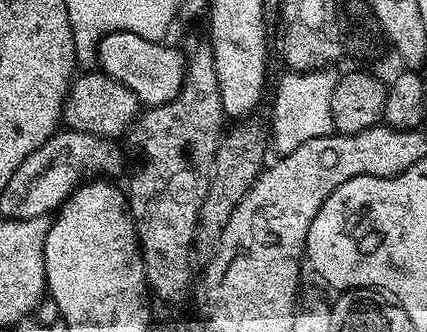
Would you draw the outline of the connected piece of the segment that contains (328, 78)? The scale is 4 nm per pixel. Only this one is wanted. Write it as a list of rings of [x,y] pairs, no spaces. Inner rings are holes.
[[[332,69],[290,71],[277,89],[272,107],[270,137],[279,154],[297,150],[308,139],[327,137],[333,132],[333,116],[330,113],[331,96],[337,86],[337,72]]]

